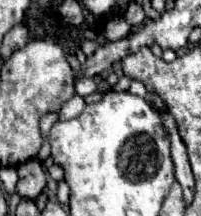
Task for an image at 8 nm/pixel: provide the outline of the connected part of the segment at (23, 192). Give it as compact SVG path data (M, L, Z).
M31 159L17 167L19 181L17 181L17 193L25 199L37 199L37 195L45 189L45 171L41 169L41 163Z

